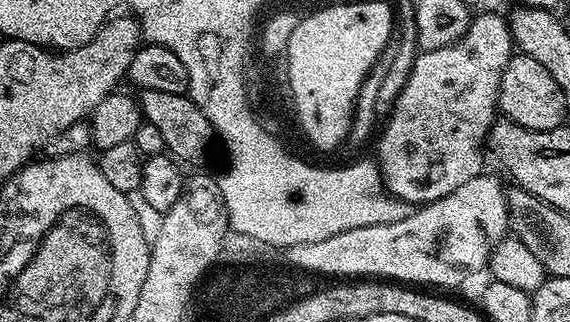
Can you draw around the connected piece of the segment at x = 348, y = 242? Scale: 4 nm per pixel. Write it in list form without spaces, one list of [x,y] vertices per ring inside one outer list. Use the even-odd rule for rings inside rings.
[[[482,174],[471,178],[471,182],[463,182],[463,186],[451,190],[451,194],[435,202],[420,205],[399,222],[343,230],[343,234],[323,238],[323,242],[307,242],[286,248],[283,256],[294,264],[292,265],[294,269],[305,274],[316,274],[318,277],[321,275],[333,276],[329,278],[388,278],[410,286],[434,284],[437,287],[434,289],[449,290],[445,288],[453,288],[456,284],[463,283],[468,276],[473,276],[476,272],[484,273],[494,246],[505,239],[508,232],[509,198],[506,185],[501,185],[493,176]]]

